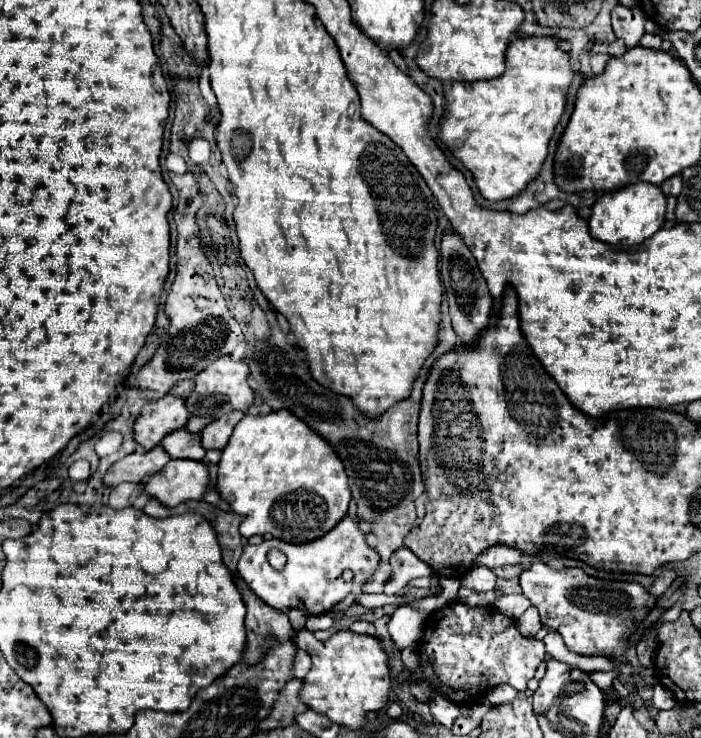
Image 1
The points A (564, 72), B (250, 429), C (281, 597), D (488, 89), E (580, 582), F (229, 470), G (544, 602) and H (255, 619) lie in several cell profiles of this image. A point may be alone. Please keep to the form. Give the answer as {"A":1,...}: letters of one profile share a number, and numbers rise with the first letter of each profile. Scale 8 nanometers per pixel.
{"A":1,"B":2,"C":3,"D":1,"E":4,"F":2,"G":4,"H":5}

